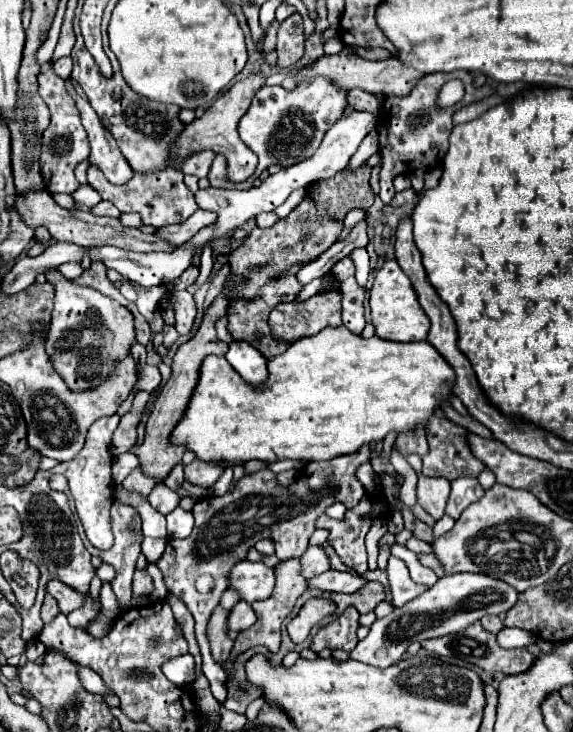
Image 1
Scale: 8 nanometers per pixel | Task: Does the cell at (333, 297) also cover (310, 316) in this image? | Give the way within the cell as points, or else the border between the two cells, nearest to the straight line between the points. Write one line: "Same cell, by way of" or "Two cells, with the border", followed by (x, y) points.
Same cell, by way of (324, 307)

